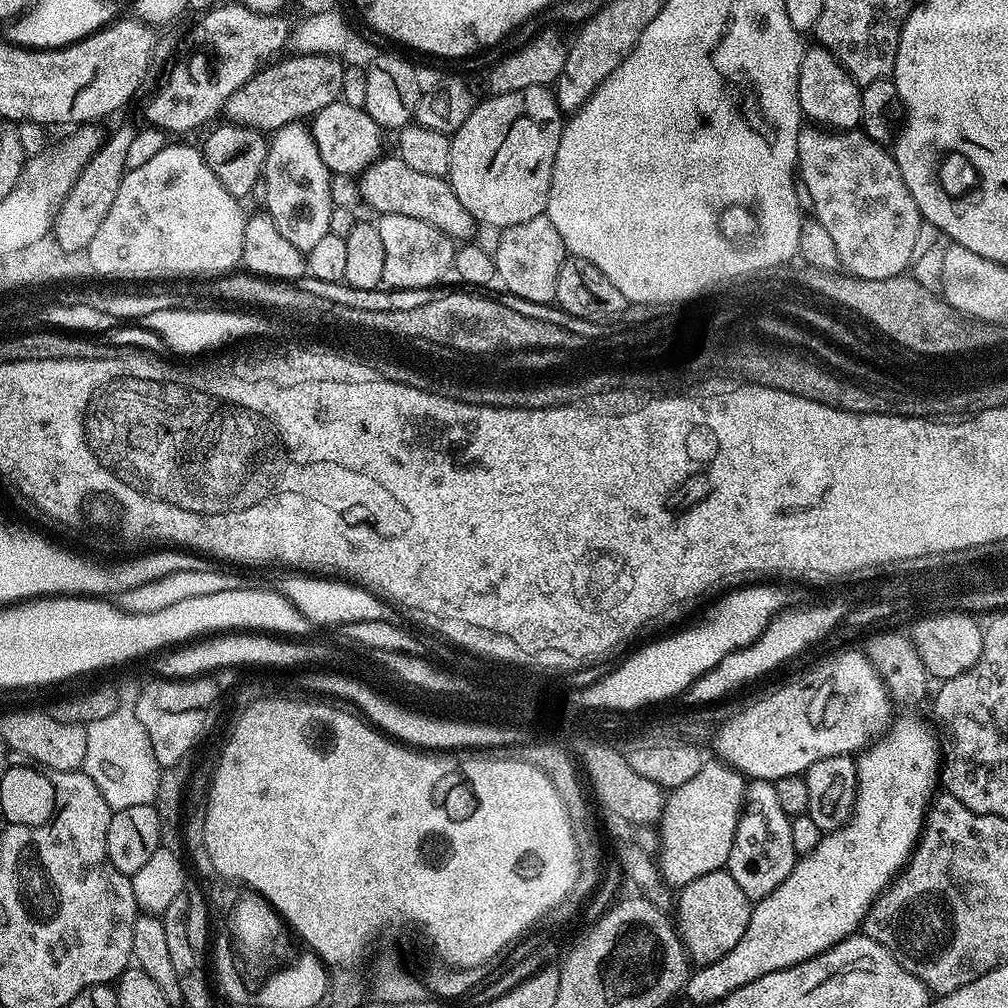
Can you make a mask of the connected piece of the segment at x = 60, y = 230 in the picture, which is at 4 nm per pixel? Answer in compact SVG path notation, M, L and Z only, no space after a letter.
M118 129L105 144L103 142L95 149L85 168L78 174L54 221L55 240L66 253L83 253L90 242L94 242L94 234L98 234L98 228L110 214L114 198L118 198L118 186L122 186L122 178L130 164L128 155L135 140L136 134L132 129Z

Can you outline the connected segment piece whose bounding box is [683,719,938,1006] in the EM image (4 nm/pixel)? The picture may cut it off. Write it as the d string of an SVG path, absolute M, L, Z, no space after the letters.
M899 720L895 721L883 742L871 747L856 760L858 787L851 820L838 831L821 835L815 851L797 859L786 882L766 898L755 901L750 914L750 926L746 928L746 934L742 934L738 946L730 950L730 954L697 967L689 975L683 995L688 996L690 1003L711 1006L716 1000L722 1000L734 990L746 986L746 982L762 978L762 974L774 974L822 954L827 948L833 948L839 940L853 935L863 925L869 906L888 887L911 856L924 825L924 813L938 788L937 739L930 728L928 733L926 725L916 720Z

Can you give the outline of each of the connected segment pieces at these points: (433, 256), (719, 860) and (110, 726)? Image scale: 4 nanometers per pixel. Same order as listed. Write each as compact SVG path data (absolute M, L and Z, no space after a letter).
M398 213L381 215L375 226L378 234L382 234L382 246L386 249L386 266L382 274L387 287L435 289L436 283L453 271L457 245L437 226Z
M708 758L705 759L702 770L698 770L698 774L690 778L690 782L682 782L682 786L667 793L662 823L658 828L661 846L658 862L662 867L662 876L668 884L683 886L694 882L694 878L702 878L702 874L719 872L727 865L730 846L734 842L736 827L740 822L740 814L744 811L745 791L744 773L719 758Z
M121 706L99 722L87 725L86 758L84 771L96 783L102 798L113 808L142 806L153 803L158 793L161 774L158 758L154 758L154 746L150 746L150 734L138 722L136 709L132 706Z

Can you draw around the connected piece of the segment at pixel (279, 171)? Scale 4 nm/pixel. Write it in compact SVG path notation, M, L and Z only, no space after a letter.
M303 123L287 124L277 128L270 136L270 149L262 177L266 215L282 230L282 238L302 253L318 246L319 240L329 232L333 202L330 180L333 173L322 162L314 146L312 133Z

